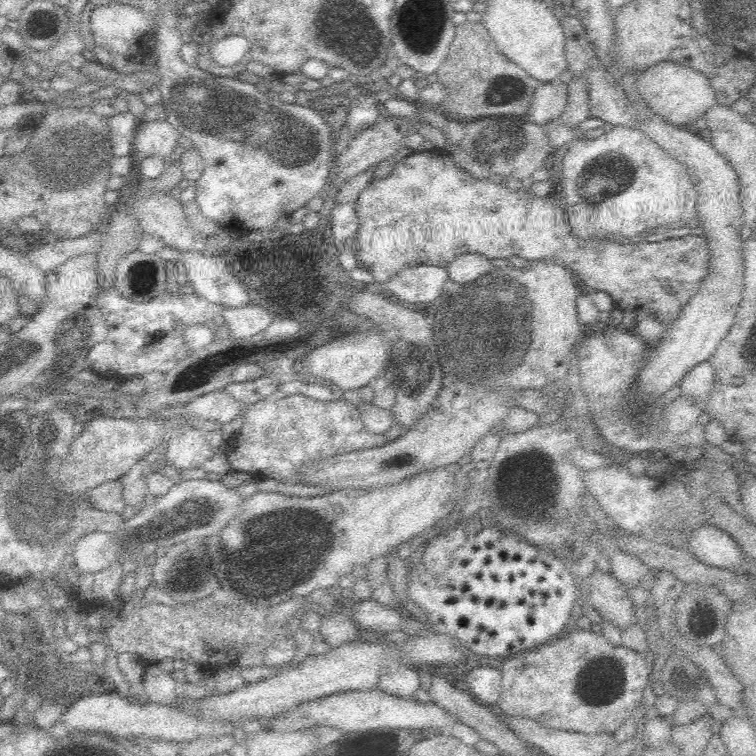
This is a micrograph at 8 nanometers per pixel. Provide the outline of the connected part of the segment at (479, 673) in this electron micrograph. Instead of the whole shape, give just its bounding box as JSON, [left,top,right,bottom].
[466,666,502,708]

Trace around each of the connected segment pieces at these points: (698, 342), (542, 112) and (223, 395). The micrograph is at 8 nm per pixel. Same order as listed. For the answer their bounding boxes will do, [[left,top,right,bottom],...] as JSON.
[[632,98,745,401],[527,78,567,125],[182,389,238,430]]

